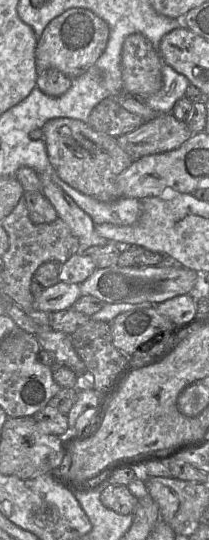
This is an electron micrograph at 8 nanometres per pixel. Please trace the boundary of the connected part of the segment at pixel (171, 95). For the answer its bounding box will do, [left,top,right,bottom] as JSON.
[145,65,190,114]

